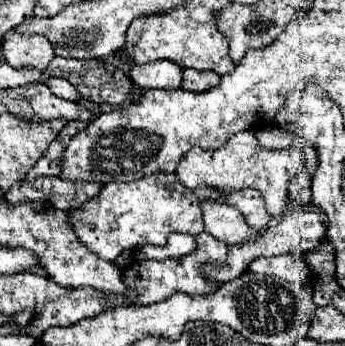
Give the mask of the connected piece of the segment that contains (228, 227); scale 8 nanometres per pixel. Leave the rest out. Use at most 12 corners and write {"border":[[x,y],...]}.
{"border":[[202,200],[204,230],[228,246],[254,240],[246,226],[226,202]]}

